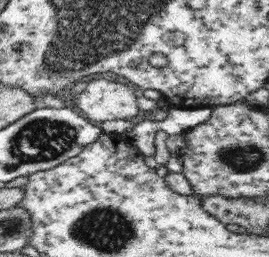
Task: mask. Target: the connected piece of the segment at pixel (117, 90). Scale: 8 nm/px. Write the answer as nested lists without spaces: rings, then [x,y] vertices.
[[[105,78],[93,79],[87,82],[87,86],[81,92],[75,93],[73,103],[79,109],[79,114],[92,123],[126,119],[136,117],[141,112],[137,108],[133,90],[121,83],[109,81]]]

